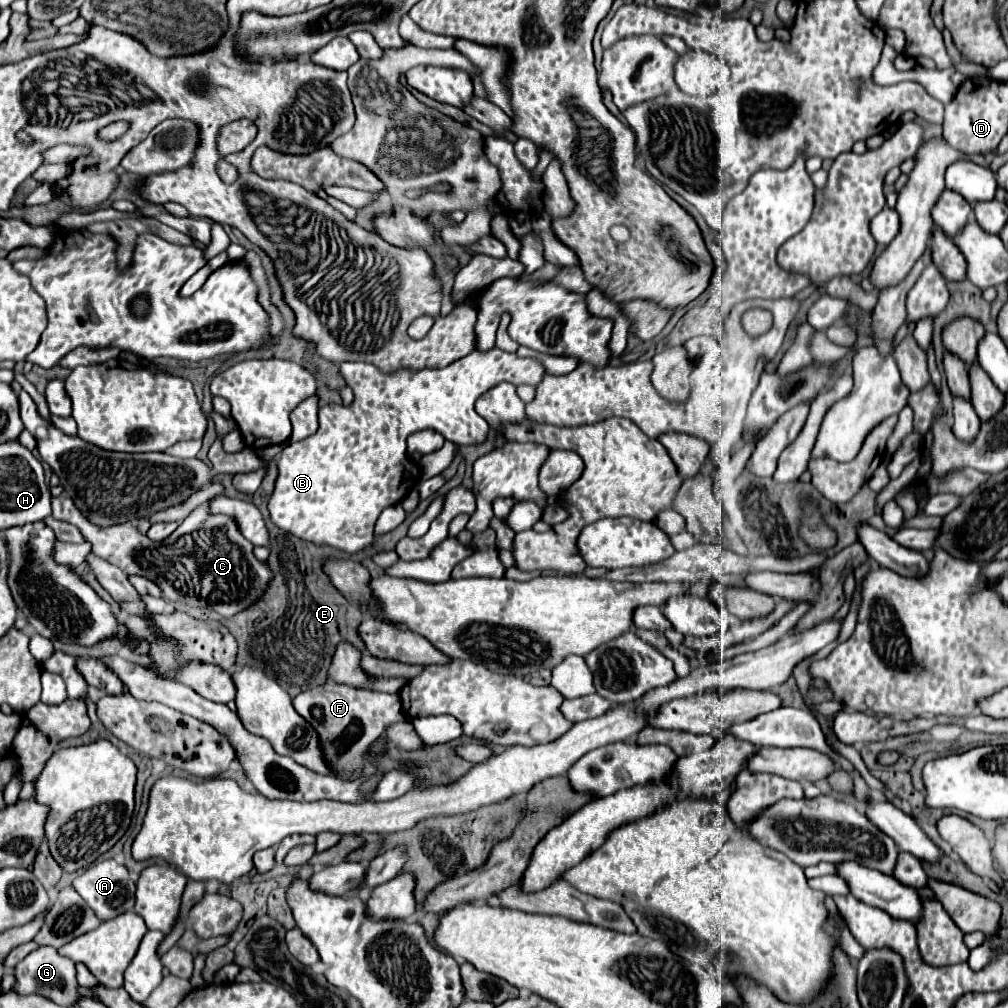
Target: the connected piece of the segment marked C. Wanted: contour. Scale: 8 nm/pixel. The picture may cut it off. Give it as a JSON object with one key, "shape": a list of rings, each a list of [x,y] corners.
{"shape":[[[64,494],[52,498],[52,516],[78,526],[82,536],[92,544],[92,552],[102,560],[116,564],[126,574],[144,576],[154,584],[160,584],[166,600],[190,604],[194,608],[210,608],[220,616],[230,618],[264,596],[264,588],[268,588],[268,580],[272,580],[272,570],[266,562],[254,556],[254,546],[240,534],[236,520],[232,520],[232,516],[208,512],[208,502],[210,500],[202,502],[194,512],[190,512],[176,532],[162,542],[152,542],[130,522],[96,528],[80,514],[70,496]]]}

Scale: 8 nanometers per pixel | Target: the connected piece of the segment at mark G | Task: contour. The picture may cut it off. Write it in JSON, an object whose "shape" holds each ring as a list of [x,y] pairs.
{"shape":[[[40,946],[34,952],[30,952],[14,970],[16,974],[16,986],[14,990],[18,994],[42,994],[48,996],[50,1000],[56,1000],[56,1004],[62,1006],[74,1006],[74,1002],[78,1000],[80,992],[76,990],[78,982],[76,982],[76,970],[74,970],[74,962],[60,956],[56,952],[56,948],[48,948],[48,946]]]}

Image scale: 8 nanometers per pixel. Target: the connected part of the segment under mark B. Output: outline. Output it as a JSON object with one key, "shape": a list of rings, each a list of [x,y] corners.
{"shape":[[[490,348],[486,352],[474,350],[466,358],[460,358],[446,368],[434,370],[398,370],[392,374],[382,374],[372,364],[364,362],[342,362],[340,370],[346,384],[354,392],[352,404],[322,406],[318,410],[318,432],[300,442],[290,442],[280,452],[280,458],[276,458],[278,478],[268,500],[268,512],[272,522],[284,532],[300,536],[312,544],[344,550],[348,554],[356,554],[358,550],[370,546],[374,540],[374,524],[380,512],[392,504],[398,504],[398,500],[402,500],[418,484],[420,466],[416,462],[412,464],[406,452],[406,438],[412,432],[432,428],[454,444],[482,444],[488,436],[488,426],[484,426],[484,418],[476,414],[474,402],[500,382],[510,382],[514,386],[538,386],[546,374],[538,360],[520,358],[500,348]]]}

